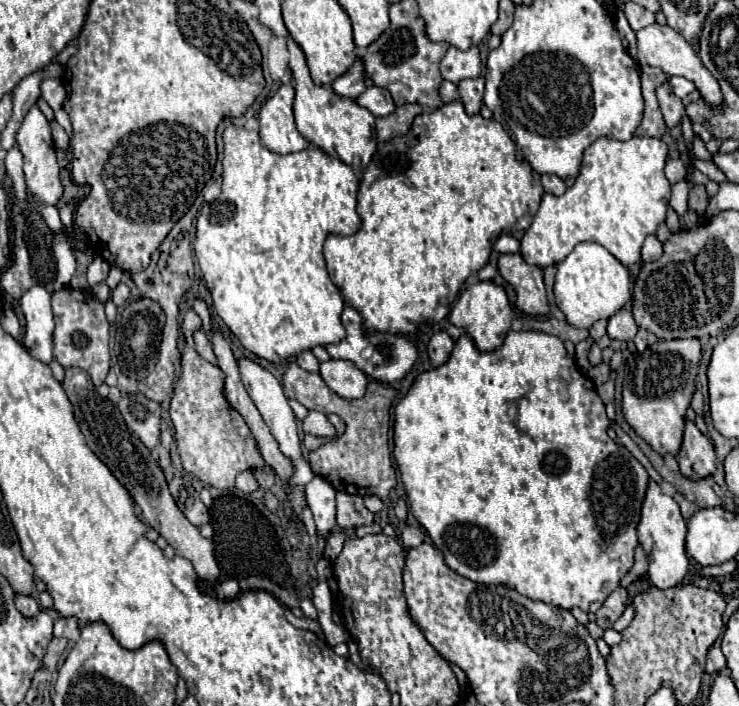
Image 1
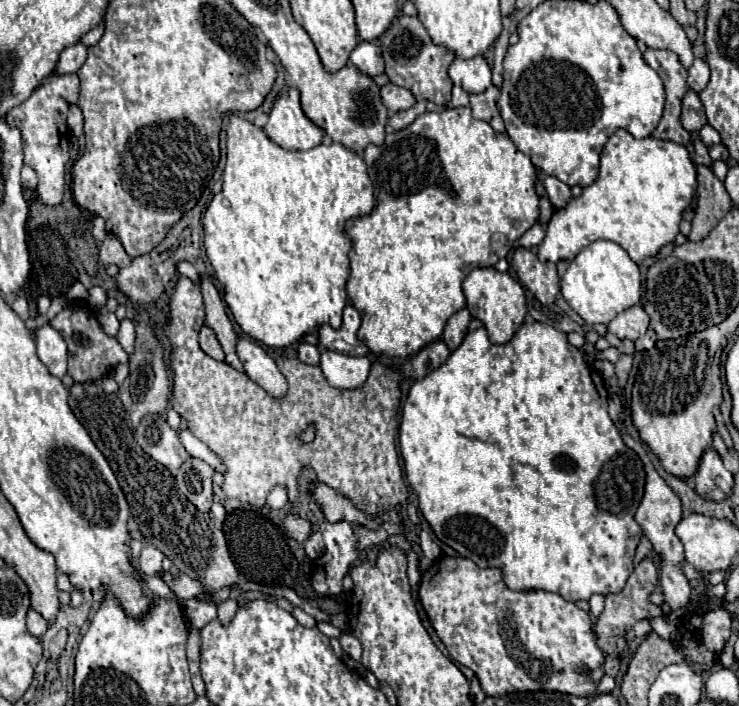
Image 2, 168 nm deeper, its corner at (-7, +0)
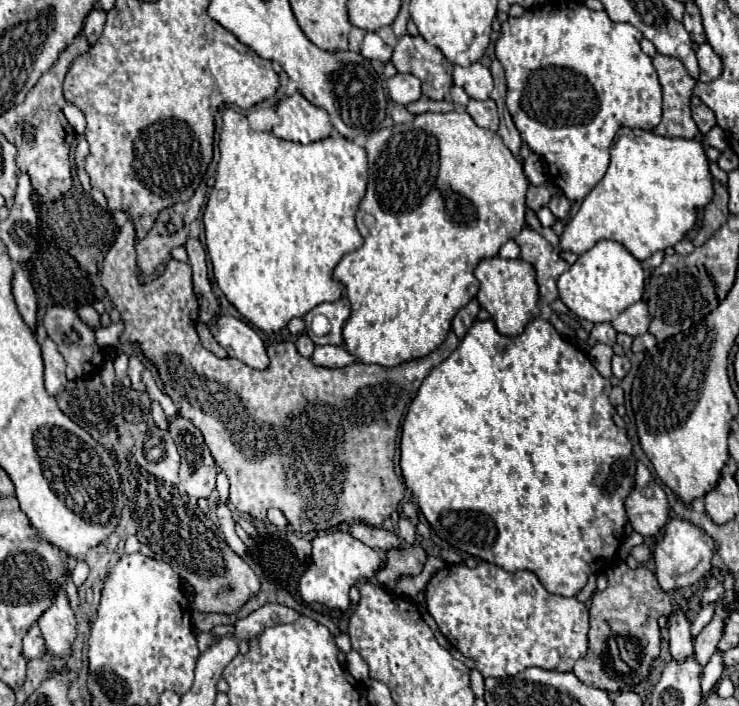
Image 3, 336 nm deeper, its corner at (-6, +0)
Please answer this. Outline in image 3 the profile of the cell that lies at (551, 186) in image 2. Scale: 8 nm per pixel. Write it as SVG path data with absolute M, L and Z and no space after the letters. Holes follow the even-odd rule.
M553 196L549 202L549 210L557 220L567 222L571 216L571 202L565 196Z

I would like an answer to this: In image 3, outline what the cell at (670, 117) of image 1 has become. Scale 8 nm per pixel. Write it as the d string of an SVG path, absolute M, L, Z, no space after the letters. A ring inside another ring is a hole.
M693 98L693 100L691 100L691 106L693 106L693 120L697 122L699 130L701 130L703 134L707 134L707 132L717 124L715 114L713 114L711 108L707 108L699 98Z

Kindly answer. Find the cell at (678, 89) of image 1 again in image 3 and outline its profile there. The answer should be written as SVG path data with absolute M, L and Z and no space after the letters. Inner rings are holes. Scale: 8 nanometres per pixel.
M707 42L699 46L697 60L699 60L699 66L701 66L701 76L699 76L701 82L711 82L711 80L719 78L719 74L723 72L723 60Z

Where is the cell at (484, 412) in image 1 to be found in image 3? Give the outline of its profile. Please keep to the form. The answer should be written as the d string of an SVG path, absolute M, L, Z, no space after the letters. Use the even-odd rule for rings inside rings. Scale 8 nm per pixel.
M543 318L531 320L525 330L517 336L503 336L493 320L477 320L461 340L459 348L431 374L423 380L417 396L409 404L407 416L403 420L401 432L401 470L407 488L417 498L421 512L435 530L435 534L449 542L453 548L487 560L505 568L507 572L531 570L539 576L541 584L559 596L575 596L585 584L591 572L599 572L605 566L599 558L613 558L623 540L623 528L627 524L625 500L633 490L635 476L635 458L631 454L633 446L627 438L625 428L619 428L613 422L615 408L609 402L611 384L607 378L599 376L591 360L573 344L565 342L559 332Z

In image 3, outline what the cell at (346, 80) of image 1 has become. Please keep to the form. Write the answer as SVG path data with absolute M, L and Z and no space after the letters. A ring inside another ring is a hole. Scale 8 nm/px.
M367 32L361 44L361 54L369 60L381 60L381 62L389 62L391 60L391 46L387 46L379 34L375 32Z

